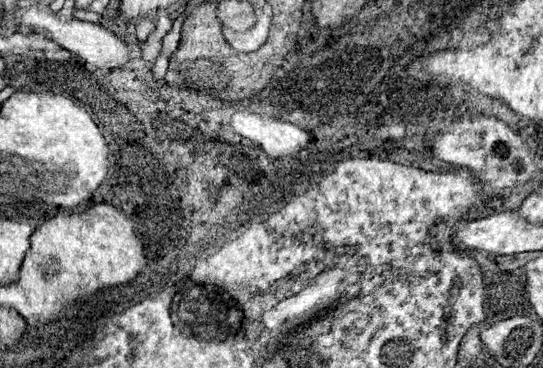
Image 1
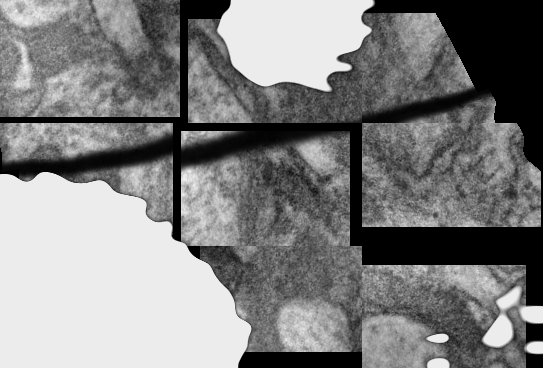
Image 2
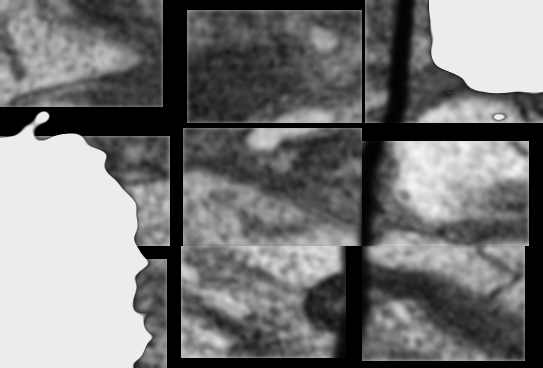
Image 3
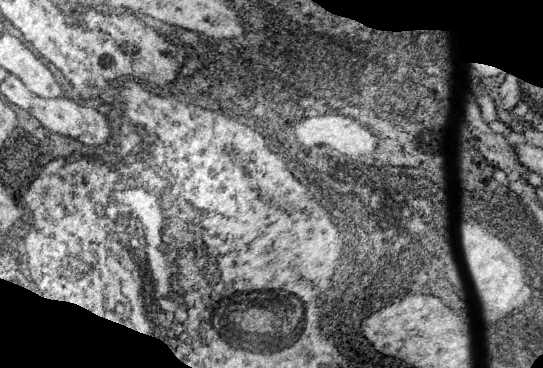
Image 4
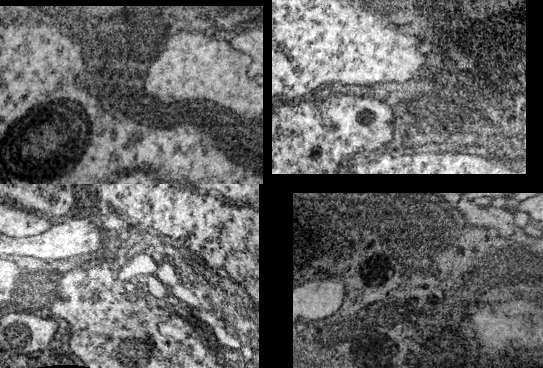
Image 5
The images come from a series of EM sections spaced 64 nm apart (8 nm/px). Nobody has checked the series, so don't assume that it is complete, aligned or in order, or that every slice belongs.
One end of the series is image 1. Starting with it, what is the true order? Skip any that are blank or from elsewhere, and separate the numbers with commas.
1, 2, 3, 4, 5

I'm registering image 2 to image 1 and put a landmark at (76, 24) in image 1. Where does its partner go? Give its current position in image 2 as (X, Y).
(491, 280)

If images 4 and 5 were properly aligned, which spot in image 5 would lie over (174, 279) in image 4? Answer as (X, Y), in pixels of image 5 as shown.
(224, 308)

